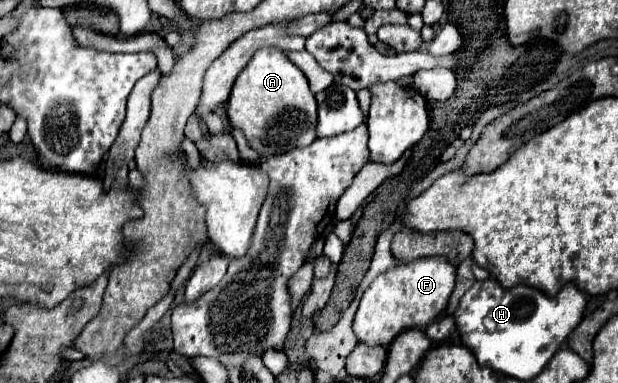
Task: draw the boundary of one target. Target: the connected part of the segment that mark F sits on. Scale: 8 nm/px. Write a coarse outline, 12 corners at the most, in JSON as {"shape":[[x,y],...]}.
{"shape":[[395,265],[355,315],[357,341],[389,345],[447,307],[455,265]]}

